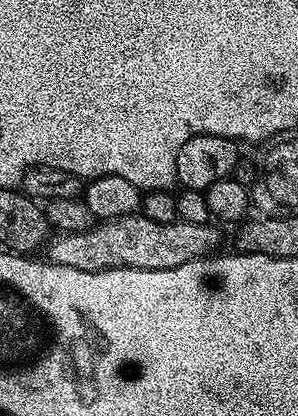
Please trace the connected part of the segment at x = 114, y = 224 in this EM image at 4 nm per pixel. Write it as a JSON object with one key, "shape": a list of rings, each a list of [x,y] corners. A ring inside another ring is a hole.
{"shape":[[[136,214],[120,220],[96,223],[94,228],[84,232],[64,232],[56,235],[46,245],[45,256],[52,264],[73,266],[73,270],[86,272],[100,272],[110,268],[173,270],[177,266],[185,266],[185,262],[201,260],[205,256],[218,253],[218,230],[220,231],[211,222],[198,224],[181,219],[173,222],[153,222],[142,214]]]}

